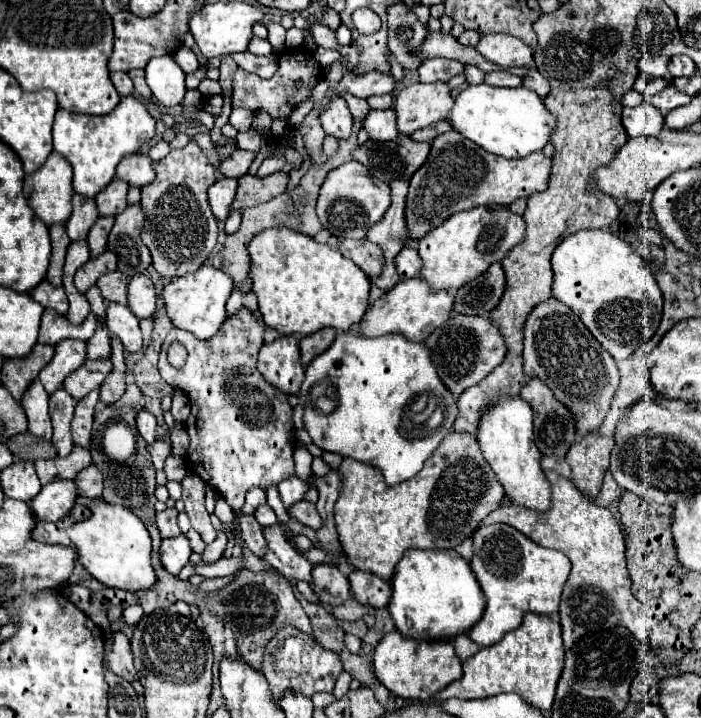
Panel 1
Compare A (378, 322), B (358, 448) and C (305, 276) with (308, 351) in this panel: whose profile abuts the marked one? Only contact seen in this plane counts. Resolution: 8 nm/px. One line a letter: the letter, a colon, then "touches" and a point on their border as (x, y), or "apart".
A: apart
B: touches (323, 352)
C: touches (320, 330)

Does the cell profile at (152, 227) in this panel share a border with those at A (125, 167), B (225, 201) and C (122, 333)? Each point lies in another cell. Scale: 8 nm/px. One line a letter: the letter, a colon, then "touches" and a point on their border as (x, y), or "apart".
A: touches (154, 175)
B: touches (209, 203)
C: apart

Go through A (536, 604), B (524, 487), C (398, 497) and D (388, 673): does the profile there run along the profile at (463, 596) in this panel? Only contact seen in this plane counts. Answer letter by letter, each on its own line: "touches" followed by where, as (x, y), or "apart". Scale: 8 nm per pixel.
A: touches (483, 594)
B: apart
C: touches (417, 548)
D: touches (421, 638)

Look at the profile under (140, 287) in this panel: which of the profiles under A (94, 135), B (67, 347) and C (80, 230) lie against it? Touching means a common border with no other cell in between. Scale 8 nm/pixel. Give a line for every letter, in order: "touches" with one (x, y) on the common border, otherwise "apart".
A: apart
B: apart
C: apart

